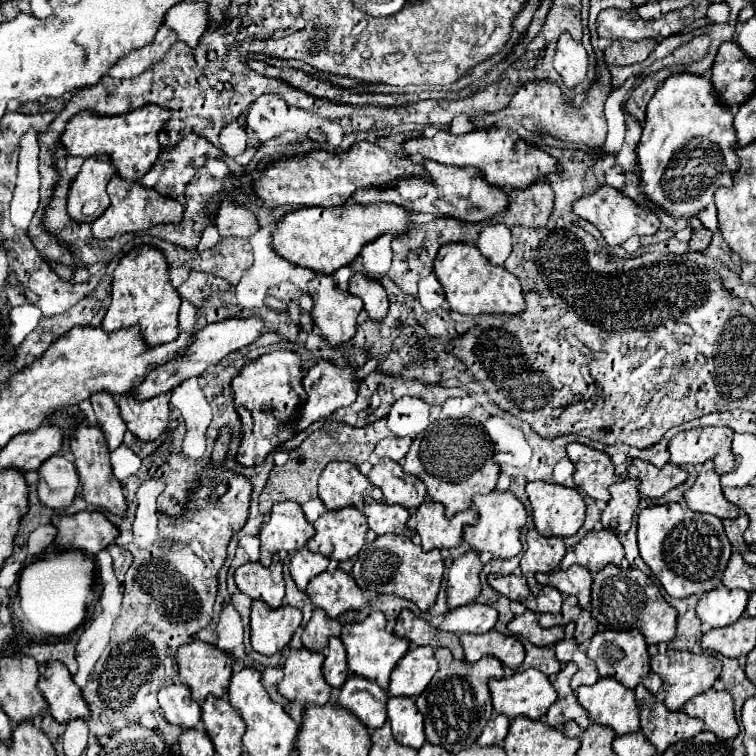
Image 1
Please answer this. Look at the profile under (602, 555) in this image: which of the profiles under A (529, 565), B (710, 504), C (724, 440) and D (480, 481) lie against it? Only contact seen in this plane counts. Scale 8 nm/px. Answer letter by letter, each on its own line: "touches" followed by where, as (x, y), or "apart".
A: touches (562, 558)
B: apart
C: apart
D: apart

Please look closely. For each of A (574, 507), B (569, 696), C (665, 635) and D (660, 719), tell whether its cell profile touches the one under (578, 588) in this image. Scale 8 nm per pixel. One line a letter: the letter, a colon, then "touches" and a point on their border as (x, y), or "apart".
A: apart
B: apart
C: touches (590, 590)
D: apart

